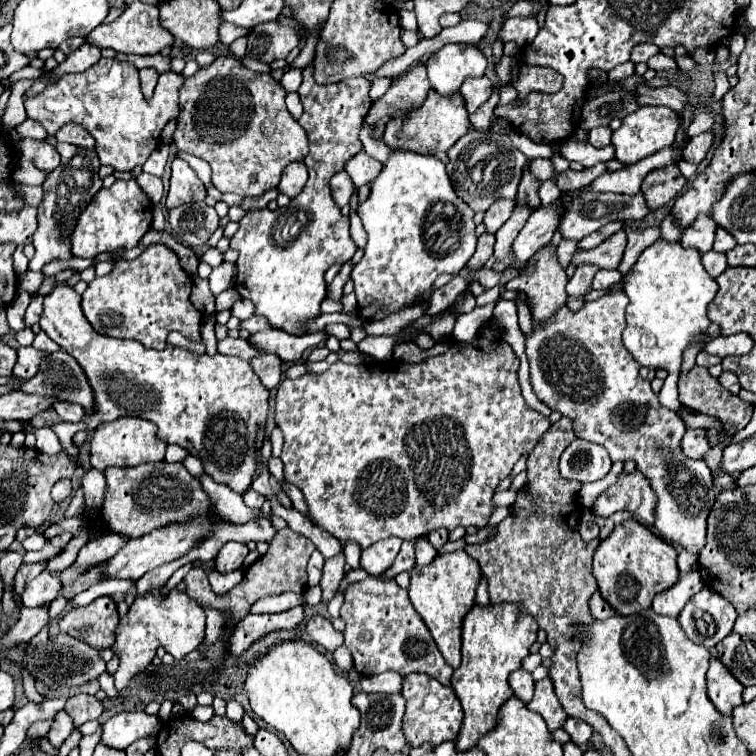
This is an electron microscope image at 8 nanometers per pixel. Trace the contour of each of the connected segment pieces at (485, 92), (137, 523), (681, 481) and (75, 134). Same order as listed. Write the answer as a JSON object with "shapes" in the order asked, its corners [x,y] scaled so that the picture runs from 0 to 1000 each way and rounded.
{"shapes":[[[[644,102],[618,104],[618,110],[612,110],[610,115],[610,126],[615,131],[615,142],[620,152],[626,152],[652,126],[652,110]]],[[[213,610],[171,620],[144,618],[139,623],[139,631],[142,657],[134,673],[134,687],[144,702],[184,710],[221,692],[261,681],[269,671],[274,671],[274,655],[269,655],[263,634],[255,631],[239,612]]],[[[803,388],[795,396],[776,401],[771,411],[755,414],[750,406],[745,406],[739,417],[729,419],[724,433],[705,433],[705,443],[694,451],[694,467],[702,483],[702,509],[710,525],[726,541],[742,544],[758,557],[758,567],[766,581],[798,589],[811,610],[835,607],[843,612],[843,623],[848,623],[861,636],[861,647],[869,655],[864,697],[874,702],[882,716],[896,718],[911,731],[922,734],[933,718],[935,681],[948,657],[943,649],[940,620],[933,610],[911,607],[903,599],[901,581],[909,570],[906,560],[893,544],[874,538],[869,522],[861,517],[861,509],[848,501],[845,480],[840,480],[837,470],[824,459],[821,440],[829,433],[827,409],[827,388]]],[[[104,165],[83,168],[83,173],[78,173],[78,179],[75,179],[75,187],[94,189],[94,192],[102,192],[115,200],[126,200],[126,184],[115,173],[110,173],[110,168],[104,168]]]]}

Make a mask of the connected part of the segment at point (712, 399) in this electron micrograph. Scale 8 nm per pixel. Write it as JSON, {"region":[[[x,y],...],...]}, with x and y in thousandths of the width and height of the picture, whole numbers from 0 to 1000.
{"region":[[[917,485],[906,499],[898,499],[898,530],[903,538],[914,541],[914,544],[927,544],[933,549],[943,549],[948,552],[962,570],[978,570],[983,567],[991,554],[993,554],[993,544],[996,536],[983,530],[980,525],[964,520],[959,512],[954,512],[954,507],[930,485]]]}

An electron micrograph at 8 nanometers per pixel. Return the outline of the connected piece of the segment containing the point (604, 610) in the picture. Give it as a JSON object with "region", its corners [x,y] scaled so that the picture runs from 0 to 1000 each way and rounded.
{"region":[[[792,782],[784,784],[784,790],[779,795],[779,803],[782,803],[782,811],[784,811],[787,819],[803,819],[803,816],[808,816],[808,811],[813,811],[813,806],[803,800],[803,795],[795,790]]]}

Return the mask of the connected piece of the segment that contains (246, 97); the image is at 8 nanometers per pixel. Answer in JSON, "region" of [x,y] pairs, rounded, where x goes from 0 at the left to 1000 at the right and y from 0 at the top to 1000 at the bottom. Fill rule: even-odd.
{"region":[[[308,73],[284,75],[279,86],[266,89],[255,102],[245,104],[237,123],[239,149],[234,155],[229,189],[237,200],[261,205],[279,218],[282,245],[292,255],[313,255],[321,261],[351,258],[353,253],[366,250],[374,224],[385,213],[403,210],[409,200],[403,171],[385,155],[377,142],[377,118],[356,97],[335,97]]]}

